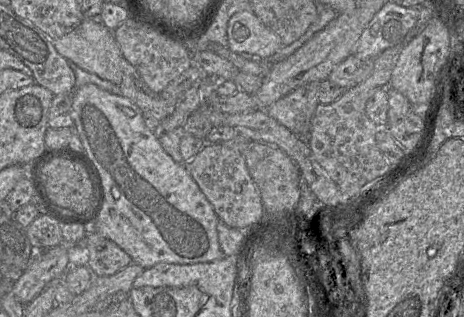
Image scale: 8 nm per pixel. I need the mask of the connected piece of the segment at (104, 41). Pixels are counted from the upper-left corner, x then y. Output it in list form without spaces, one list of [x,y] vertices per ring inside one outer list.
[[[100,16],[98,19],[84,19],[73,31],[51,41],[60,55],[71,60],[83,70],[96,74],[117,86],[121,83],[127,61],[122,55],[113,32],[103,25]]]

